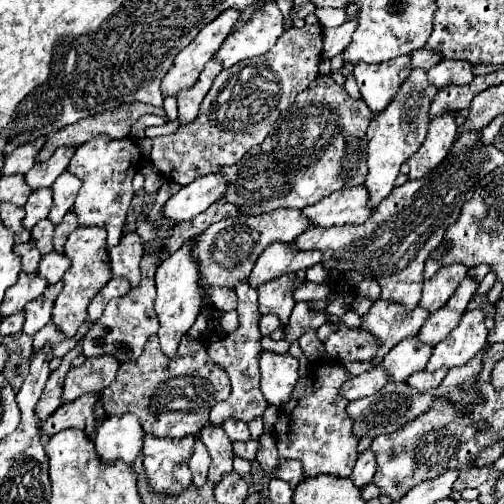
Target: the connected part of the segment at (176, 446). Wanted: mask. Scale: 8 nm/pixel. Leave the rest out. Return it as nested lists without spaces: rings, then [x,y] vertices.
[[[146,434],[144,438],[144,468],[146,476],[150,480],[150,488],[160,494],[178,494],[186,490],[192,484],[192,474],[188,468],[188,458],[192,456],[192,444],[196,436],[184,436],[180,440],[176,438],[156,438],[152,434]]]

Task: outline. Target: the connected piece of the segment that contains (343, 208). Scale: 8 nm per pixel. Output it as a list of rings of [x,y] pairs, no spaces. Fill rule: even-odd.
[[[364,184],[338,190],[334,194],[324,196],[320,202],[306,206],[304,216],[312,220],[314,226],[344,226],[344,224],[362,224],[376,208],[368,206],[368,192]]]

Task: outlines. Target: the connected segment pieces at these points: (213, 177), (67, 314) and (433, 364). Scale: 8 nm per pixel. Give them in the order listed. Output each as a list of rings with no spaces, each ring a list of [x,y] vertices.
[[[218,172],[200,176],[168,200],[168,204],[164,206],[164,216],[176,222],[192,220],[194,216],[204,212],[208,206],[218,202],[224,196],[226,186],[228,186],[228,180]]]
[[[80,226],[80,228],[76,228],[70,234],[68,242],[66,242],[64,254],[68,254],[68,258],[72,260],[72,266],[64,274],[64,288],[56,298],[56,304],[54,304],[54,310],[52,310],[52,322],[64,332],[66,338],[72,338],[76,334],[76,330],[88,318],[90,300],[112,278],[110,268],[108,268],[106,230],[100,230],[98,226]]]
[[[480,308],[474,310],[466,310],[464,316],[460,318],[460,324],[448,334],[448,338],[444,338],[444,342],[440,342],[434,348],[434,354],[426,366],[428,372],[438,370],[442,366],[462,366],[466,364],[470,358],[474,358],[488,336],[488,328],[484,326],[486,320],[486,312]]]

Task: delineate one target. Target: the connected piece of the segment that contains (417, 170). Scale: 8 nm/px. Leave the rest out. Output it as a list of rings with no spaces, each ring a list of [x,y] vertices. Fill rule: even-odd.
[[[444,112],[430,122],[424,144],[408,160],[410,164],[408,178],[422,178],[426,172],[436,168],[444,160],[458,132],[458,124],[454,118],[456,118],[456,112]]]

